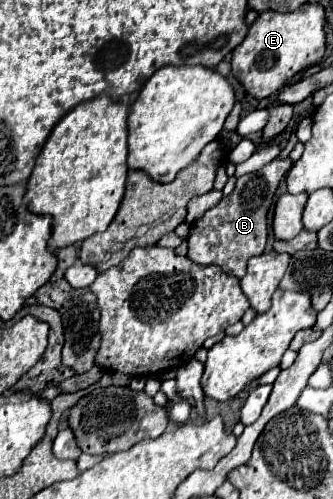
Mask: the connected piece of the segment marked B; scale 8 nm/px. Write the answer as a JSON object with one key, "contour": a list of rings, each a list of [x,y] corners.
{"contour":[[[276,158],[266,164],[262,170],[246,174],[236,180],[236,188],[230,196],[224,196],[216,208],[210,208],[200,220],[190,228],[188,236],[188,258],[196,264],[216,264],[224,268],[226,274],[242,278],[246,272],[246,262],[252,256],[260,256],[266,248],[266,216],[274,200],[274,192],[292,168],[290,158]]]}

